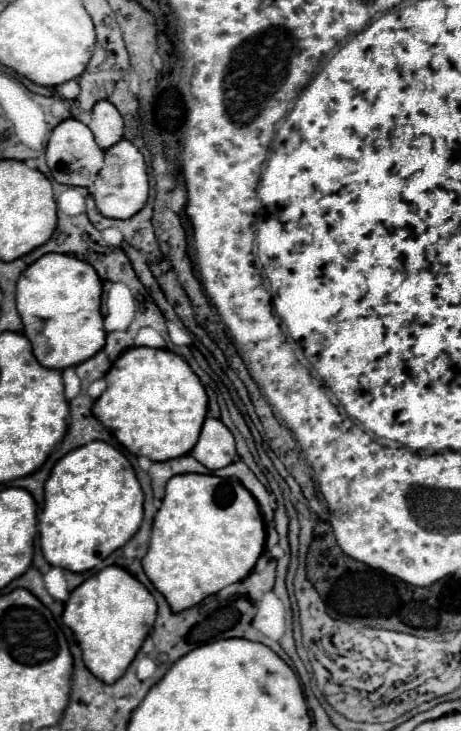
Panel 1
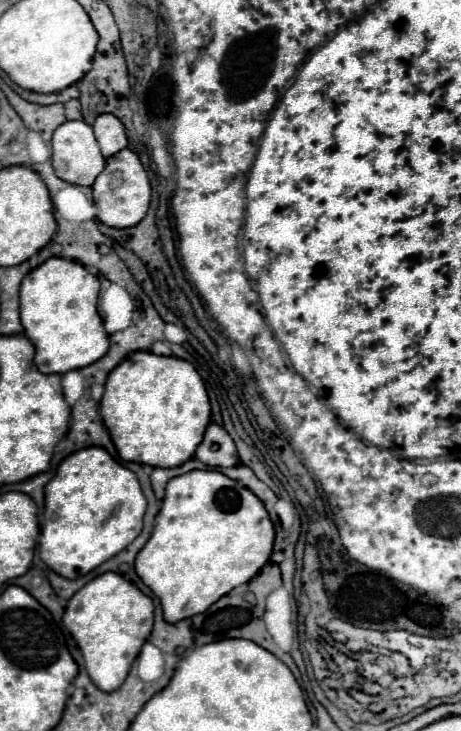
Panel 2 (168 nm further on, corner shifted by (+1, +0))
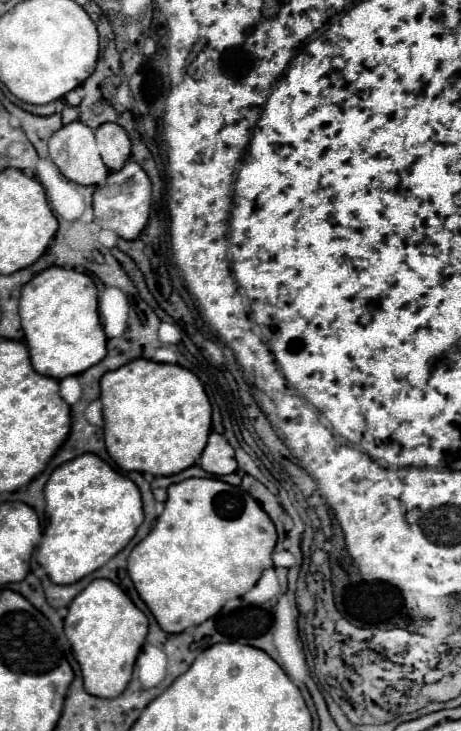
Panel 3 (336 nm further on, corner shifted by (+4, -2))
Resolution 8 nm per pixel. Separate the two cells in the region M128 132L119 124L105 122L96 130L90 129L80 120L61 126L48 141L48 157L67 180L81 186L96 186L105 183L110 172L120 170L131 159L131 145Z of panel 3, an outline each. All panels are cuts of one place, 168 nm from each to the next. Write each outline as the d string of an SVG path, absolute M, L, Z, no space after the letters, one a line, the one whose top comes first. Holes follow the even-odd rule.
M79 119L61 126L59 130L50 136L48 141L48 157L67 180L81 186L98 187L105 183L110 173L103 159L101 159L98 146L96 146L94 130L90 129L85 123L80 122Z
M105 122L94 131L101 159L110 172L120 170L131 159L130 136L119 124Z

